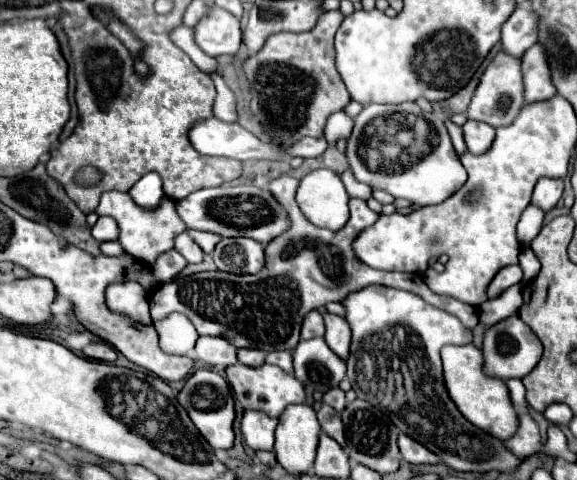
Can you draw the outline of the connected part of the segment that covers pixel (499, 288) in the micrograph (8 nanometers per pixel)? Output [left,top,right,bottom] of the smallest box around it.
[488,265,522,299]

